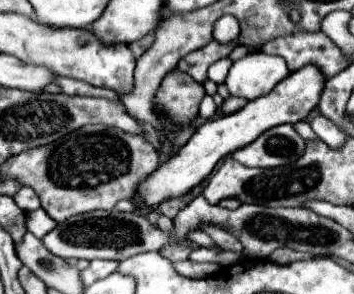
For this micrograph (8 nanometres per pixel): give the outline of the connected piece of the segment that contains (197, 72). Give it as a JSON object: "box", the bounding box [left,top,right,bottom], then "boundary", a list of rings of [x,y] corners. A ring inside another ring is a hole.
{"box":[177,40,237,82],"boundary":[[[211,40],[207,46],[203,46],[203,48],[191,52],[191,54],[187,54],[185,58],[181,58],[179,64],[177,64],[177,68],[181,72],[187,72],[193,80],[203,82],[203,80],[207,80],[207,68],[213,62],[225,58],[235,46],[237,46],[237,40],[231,42],[231,44],[219,44],[219,42]]]}

